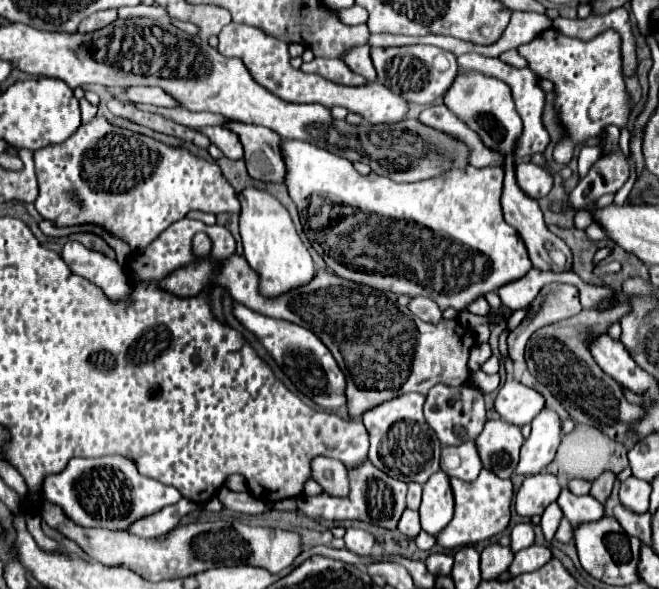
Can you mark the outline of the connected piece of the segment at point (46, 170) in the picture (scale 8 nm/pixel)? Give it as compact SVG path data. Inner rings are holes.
M96 116L88 124L80 124L80 128L62 144L52 144L36 150L34 162L40 186L34 204L42 218L52 220L56 226L86 222L100 224L118 238L126 240L132 250L144 250L162 230L166 230L172 222L184 218L190 210L202 210L210 214L240 212L238 196L230 182L218 170L218 164L196 158L188 150L170 148L148 136L112 126L102 116Z

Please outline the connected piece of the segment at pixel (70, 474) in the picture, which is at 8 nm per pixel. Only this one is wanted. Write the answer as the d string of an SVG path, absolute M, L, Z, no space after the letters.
M102 456L102 458L72 458L68 466L58 472L50 474L42 480L42 494L48 498L48 502L58 504L68 518L82 526L98 526L98 528L108 528L108 530L124 530L128 522L134 522L146 514L152 514L154 510L160 510L162 506L176 504L182 496L174 486L166 486L154 478L142 476L134 462L124 456Z

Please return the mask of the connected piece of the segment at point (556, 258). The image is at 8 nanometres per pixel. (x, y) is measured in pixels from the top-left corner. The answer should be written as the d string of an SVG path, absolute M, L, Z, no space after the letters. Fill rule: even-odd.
M506 158L504 172L506 172L506 176L504 176L504 194L502 194L504 220L510 226L514 226L518 230L518 234L522 236L534 268L546 270L546 272L548 270L550 272L568 272L568 270L572 270L572 252L570 252L570 248L556 234L552 234L546 228L544 218L542 218L542 210L540 210L538 202L532 200L532 198L528 198L524 192L520 192L518 184L516 184L516 178L514 178L514 160L512 158Z

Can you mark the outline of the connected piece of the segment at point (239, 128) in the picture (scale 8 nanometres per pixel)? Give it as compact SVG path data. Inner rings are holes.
M228 122L242 146L248 174L260 182L282 182L286 178L286 162L282 156L282 138L274 130L262 126L250 126L240 122Z

